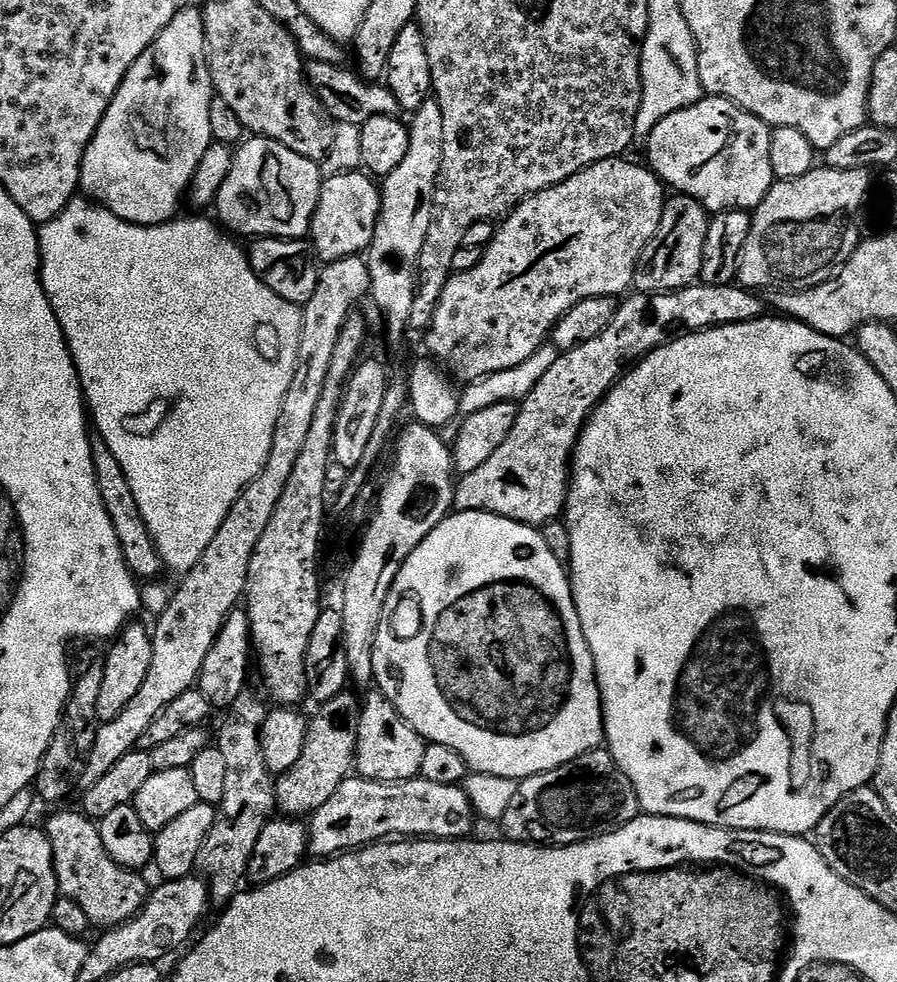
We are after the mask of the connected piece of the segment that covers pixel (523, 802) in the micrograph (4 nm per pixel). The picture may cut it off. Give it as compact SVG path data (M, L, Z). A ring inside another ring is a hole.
M601 746L593 752L587 752L574 758L574 762L566 762L554 770L519 781L514 798L502 821L503 835L507 839L515 840L517 844L539 844L541 846L577 844L583 840L592 840L595 836L606 834L613 826L629 824L631 820L641 815L641 812L636 787L620 773L620 768L614 762L612 753L607 747Z

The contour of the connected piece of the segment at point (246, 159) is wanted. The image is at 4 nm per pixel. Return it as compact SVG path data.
M248 138L235 149L230 174L226 174L226 182L222 182L216 195L214 212L220 215L219 223L237 237L273 236L283 240L302 240L311 233L312 219L320 201L321 183L322 168L317 161L302 158L302 154L294 154L294 150L273 140Z

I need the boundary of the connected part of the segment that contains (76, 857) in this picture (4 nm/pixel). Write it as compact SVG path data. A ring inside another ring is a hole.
M83 811L56 812L48 820L46 833L52 847L52 861L56 864L56 877L60 896L78 902L86 910L86 918L100 930L116 928L140 912L150 895L150 884L139 871L124 868L108 856L102 842L99 823L89 820Z

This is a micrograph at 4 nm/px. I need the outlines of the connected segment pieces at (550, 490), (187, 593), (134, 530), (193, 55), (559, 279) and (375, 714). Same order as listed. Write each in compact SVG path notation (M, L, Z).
M697 282L689 288L679 288L677 292L636 292L621 299L610 326L606 326L598 338L590 338L590 342L582 342L582 346L574 346L574 350L569 352L561 352L558 362L550 366L550 371L540 379L538 386L530 390L525 400L519 401L514 430L510 430L506 442L502 442L502 446L498 446L494 455L483 466L478 466L478 470L459 477L452 499L453 509L458 512L493 512L519 524L533 526L559 521L568 502L570 465L572 454L576 451L576 441L592 411L602 403L604 395L613 388L625 369L685 332L702 332L705 328L721 328L724 324L760 319L765 315L766 304L756 296L759 295L755 291L735 283L710 286Z
M363 255L329 260L321 267L318 286L314 286L310 302L302 306L300 313L302 330L294 378L290 378L290 390L286 390L282 410L278 410L278 422L274 426L266 466L262 466L258 478L244 487L230 514L226 514L222 526L218 526L218 534L214 534L210 546L202 550L202 558L194 562L189 572L183 573L181 580L184 581L177 586L176 593L161 610L156 628L151 629L154 658L150 658L146 682L142 682L130 706L126 706L118 718L105 720L97 727L94 746L84 766L82 780L85 785L98 782L98 778L102 778L102 774L106 774L106 770L118 762L118 758L126 758L126 754L136 748L138 738L146 734L150 722L154 722L154 718L158 718L158 714L162 714L162 710L166 710L166 706L170 706L178 694L186 694L197 687L202 662L206 662L206 654L210 654L225 618L237 608L248 591L250 558L254 558L254 546L258 546L262 539L262 533L278 507L278 498L282 498L282 490L286 490L286 482L310 435L310 425L314 423L314 413L326 383L326 374L330 374L330 357L334 355L342 326L346 324L346 318L357 311L356 303L369 295L369 286L370 270Z
M96 438L92 440L92 461L98 490L102 494L102 506L106 506L106 514L110 514L110 522L114 526L114 534L118 534L118 546L122 546L122 558L126 566L141 581L154 579L159 572L165 571L164 563L146 526L146 518L142 518L142 510L138 510L134 490L130 490L130 482L126 474L122 474L122 466L118 466L118 458L110 454L110 446L106 446L104 440Z
M184 6L176 11L170 26L166 26L166 30L162 30L162 34L158 34L158 38L144 51L142 58L138 58L134 62L134 66L130 66L122 86L118 86L118 90L114 94L114 98L94 134L94 138L90 142L90 146L84 151L84 157L80 163L80 192L87 199L103 206L118 218L122 218L131 224L154 226L155 224L169 223L177 215L176 207L179 206L180 200L182 204L185 199L188 186L202 162L202 154L206 154L206 150L214 142L210 130L210 106L213 99L212 75L204 59L204 13L199 7L187 8L187 6Z
M628 158L603 160L584 168L570 178L566 178L566 182L556 184L553 188L547 188L538 194L526 197L521 200L520 205L503 217L502 223L496 229L494 238L488 243L488 247L484 249L478 266L474 266L474 270L457 272L449 276L446 286L442 290L442 298L438 298L438 310L434 310L432 327L426 333L426 341L428 340L429 350L433 352L431 355L457 381L471 382L481 380L490 374L498 374L498 370L510 370L510 366L519 366L522 362L526 362L526 358L530 358L530 354L534 354L534 350L538 350L545 344L549 339L553 326L571 308L578 306L578 302L586 302L586 298L598 298L599 296L620 298L633 287L636 268L640 265L642 254L649 242L654 238L654 234L658 230L658 222L662 222L662 210L666 199L666 188L660 177L651 168L643 163L640 164L631 164Z
M378 690L363 697L360 721L356 731L356 758L354 768L365 780L381 780L393 784L399 780L414 780L420 775L422 750L425 741L398 714L398 710Z

